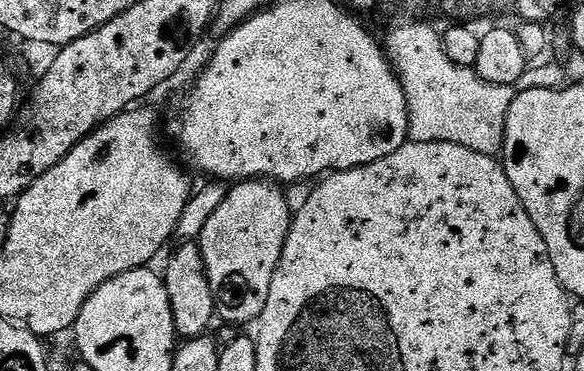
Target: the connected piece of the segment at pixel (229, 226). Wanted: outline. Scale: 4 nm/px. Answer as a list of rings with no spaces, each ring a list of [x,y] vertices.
[[[243,180],[232,185],[224,202],[209,217],[197,244],[205,260],[209,288],[213,288],[215,313],[224,323],[254,323],[265,312],[269,284],[273,284],[292,217],[284,191],[270,180]]]

